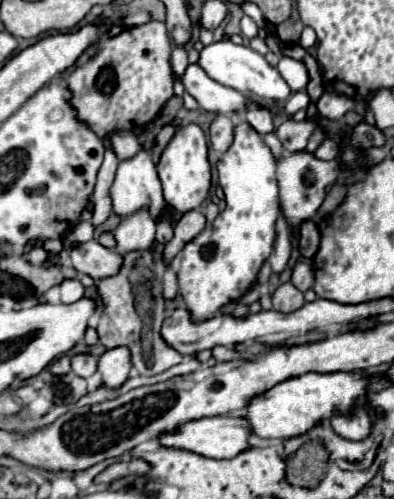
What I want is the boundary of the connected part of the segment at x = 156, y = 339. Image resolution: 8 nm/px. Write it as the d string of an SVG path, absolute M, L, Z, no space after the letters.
M132 251L124 255L124 265L118 275L102 279L98 283L98 291L102 301L106 303L102 319L98 323L100 345L106 349L114 347L128 347L132 355L132 365L138 369L140 375L152 377L158 375L172 365L182 363L182 355L168 347L160 337L160 327L164 321L164 297L154 295L152 287L152 271L140 265L140 255L152 255L150 251Z

